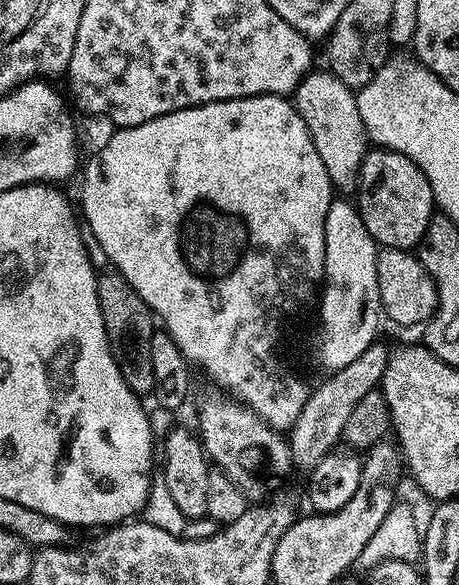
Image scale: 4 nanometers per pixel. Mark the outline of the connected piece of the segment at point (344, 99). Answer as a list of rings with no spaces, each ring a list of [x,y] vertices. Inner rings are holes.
[[[312,70],[304,76],[300,84],[295,88],[293,93],[293,103],[295,109],[301,114],[305,126],[313,140],[313,146],[317,154],[321,154],[321,162],[325,166],[325,174],[329,174],[332,185],[343,192],[347,192],[356,187],[359,179],[359,167],[363,165],[363,160],[367,157],[369,151],[369,141],[365,122],[361,122],[361,110],[356,93],[341,78],[337,78],[329,70]]]

